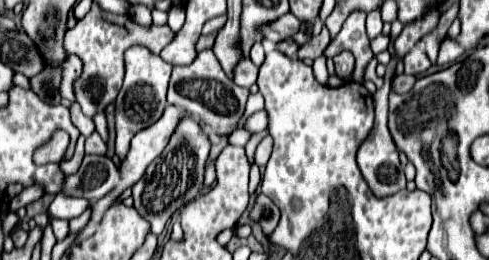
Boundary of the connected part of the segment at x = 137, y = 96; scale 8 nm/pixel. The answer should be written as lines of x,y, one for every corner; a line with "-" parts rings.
131,47
125,55
125,83
115,99
115,153
123,161
127,157
131,139
137,131
153,125
165,109
165,93
171,75
171,65
163,63
159,55
153,55
145,47

